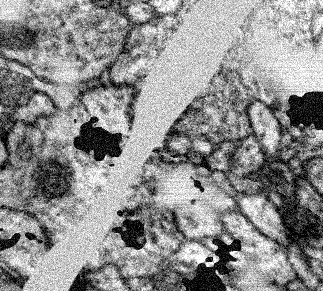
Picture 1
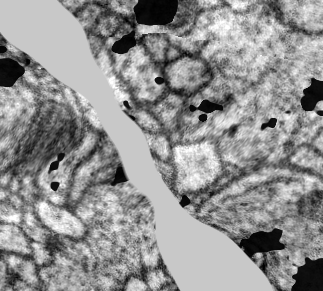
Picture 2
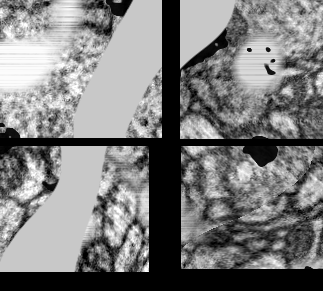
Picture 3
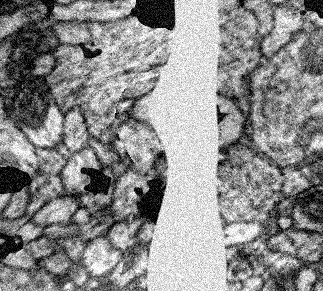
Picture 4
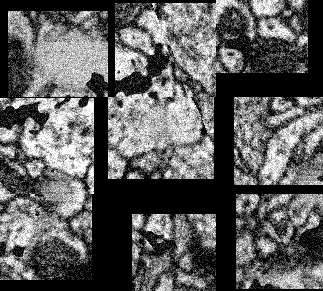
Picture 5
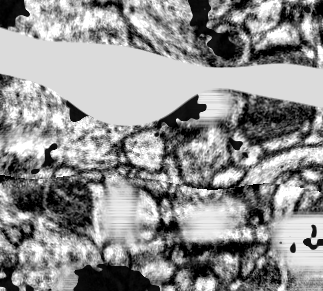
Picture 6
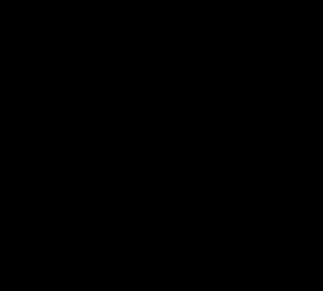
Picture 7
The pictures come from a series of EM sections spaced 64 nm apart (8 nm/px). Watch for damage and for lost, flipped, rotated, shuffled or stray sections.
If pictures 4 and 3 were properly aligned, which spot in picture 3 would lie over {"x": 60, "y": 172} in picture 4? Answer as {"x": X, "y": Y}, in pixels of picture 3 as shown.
{"x": 102, "y": 230}

